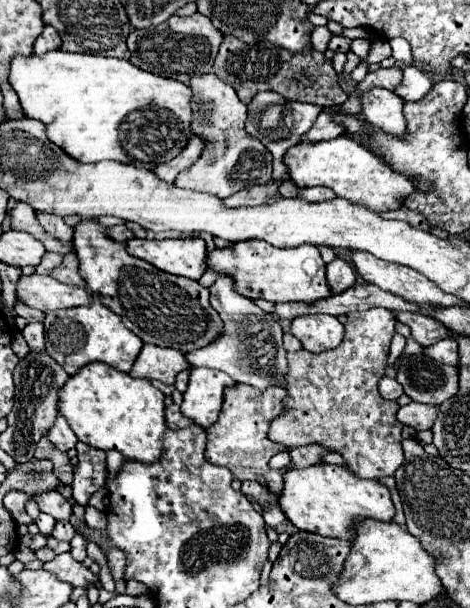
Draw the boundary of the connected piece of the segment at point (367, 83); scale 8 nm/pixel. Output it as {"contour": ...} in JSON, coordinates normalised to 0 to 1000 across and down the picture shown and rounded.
{"contour":[[[830,110],[830,113],[804,113],[779,123],[774,133],[766,133],[762,146],[774,153],[787,143],[817,143],[826,150],[838,150],[855,137],[855,113]]]}

